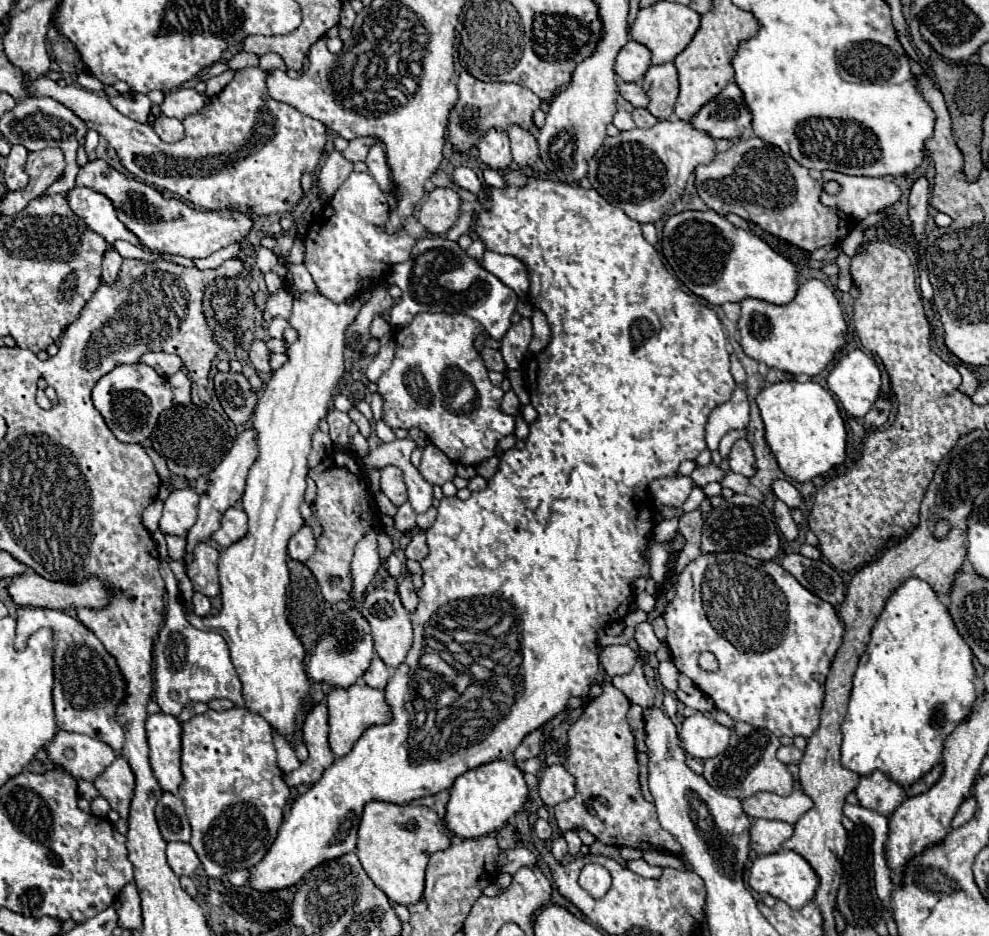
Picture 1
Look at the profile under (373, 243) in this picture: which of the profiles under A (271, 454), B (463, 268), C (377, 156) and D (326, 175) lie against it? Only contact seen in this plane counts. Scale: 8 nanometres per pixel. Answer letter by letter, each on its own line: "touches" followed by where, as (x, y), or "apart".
A: touches (350, 296)
B: touches (401, 262)
C: touches (377, 183)
D: touches (339, 187)

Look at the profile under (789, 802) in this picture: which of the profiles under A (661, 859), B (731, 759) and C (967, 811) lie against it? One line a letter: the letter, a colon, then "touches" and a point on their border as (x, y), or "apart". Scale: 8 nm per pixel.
A: apart
B: touches (774, 792)
C: apart

